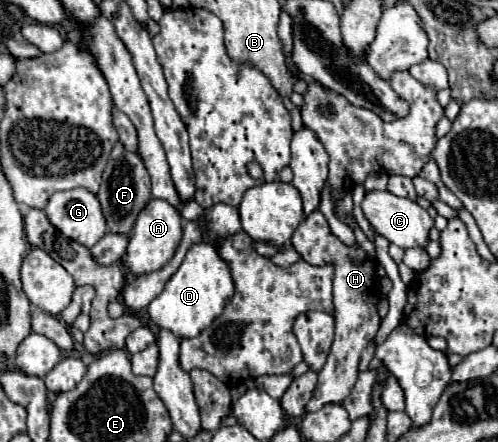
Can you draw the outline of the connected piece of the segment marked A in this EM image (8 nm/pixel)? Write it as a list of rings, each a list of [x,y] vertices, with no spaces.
[[[151,199],[139,213],[135,227],[129,233],[129,247],[125,253],[125,265],[133,275],[143,275],[161,269],[177,251],[183,235],[183,219],[179,211],[165,199]]]

